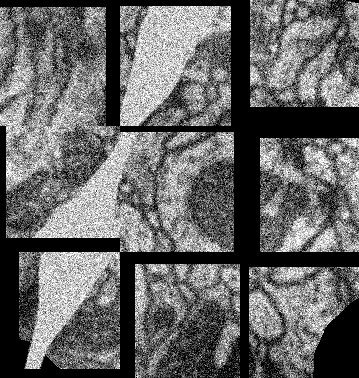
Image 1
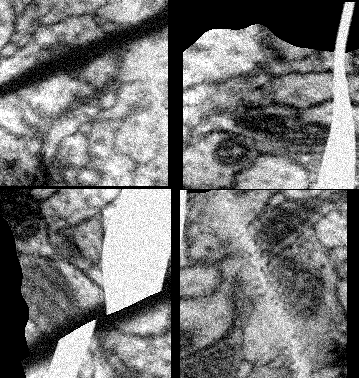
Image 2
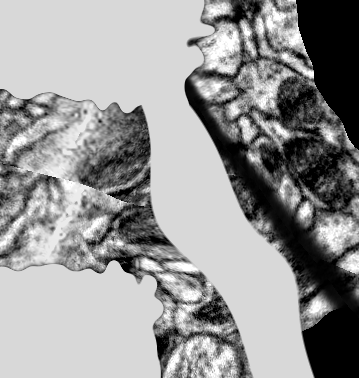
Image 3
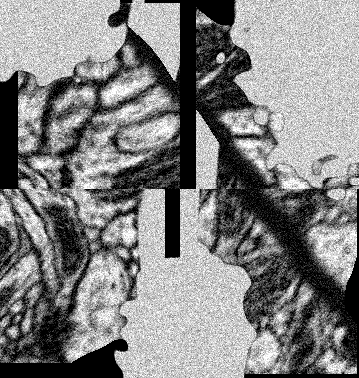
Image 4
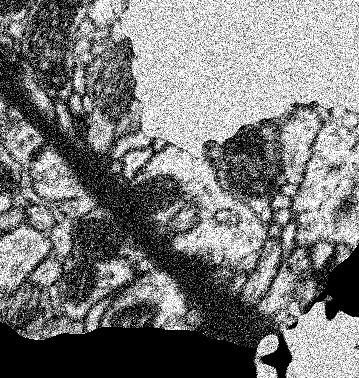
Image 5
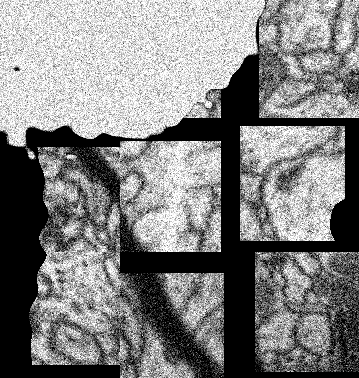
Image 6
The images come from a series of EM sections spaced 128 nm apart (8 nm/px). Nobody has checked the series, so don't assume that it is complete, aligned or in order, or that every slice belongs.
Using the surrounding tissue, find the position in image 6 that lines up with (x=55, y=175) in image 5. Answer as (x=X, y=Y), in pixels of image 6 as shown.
(x=325, y=111)

